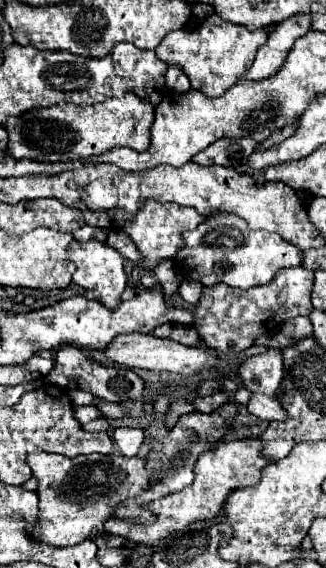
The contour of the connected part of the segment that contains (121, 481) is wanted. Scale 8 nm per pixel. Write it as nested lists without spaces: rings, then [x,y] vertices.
[[[32,453],[28,457],[30,469],[34,471],[36,479],[38,479],[38,495],[42,497],[40,501],[40,511],[36,515],[36,523],[32,527],[28,527],[30,537],[36,543],[50,543],[54,547],[66,547],[66,545],[78,545],[88,537],[102,537],[104,535],[104,521],[108,517],[114,515],[114,511],[118,509],[120,503],[134,499],[138,495],[142,495],[142,491],[146,491],[146,487],[150,487],[152,479],[150,479],[150,471],[146,469],[148,465],[148,455],[140,457],[122,457],[122,455],[100,455],[100,453],[90,453],[90,455],[78,455],[74,459],[66,457],[66,455],[58,455],[58,453]]]

